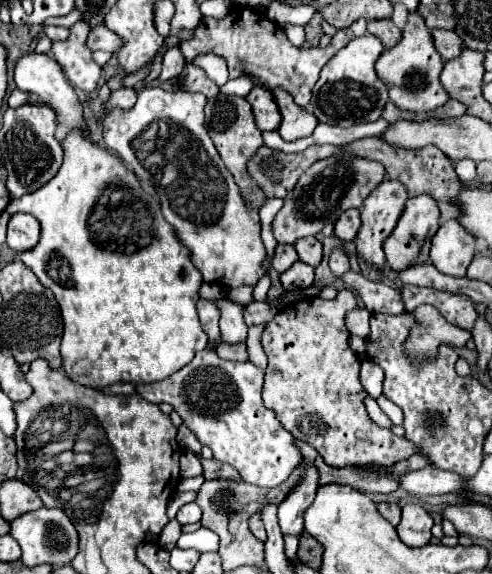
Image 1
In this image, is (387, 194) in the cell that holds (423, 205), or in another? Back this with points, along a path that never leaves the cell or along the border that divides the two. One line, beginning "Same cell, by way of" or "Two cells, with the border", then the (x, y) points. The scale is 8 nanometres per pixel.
Two cells, with the border (385, 266), (385, 240), (395, 229), (408, 198)

